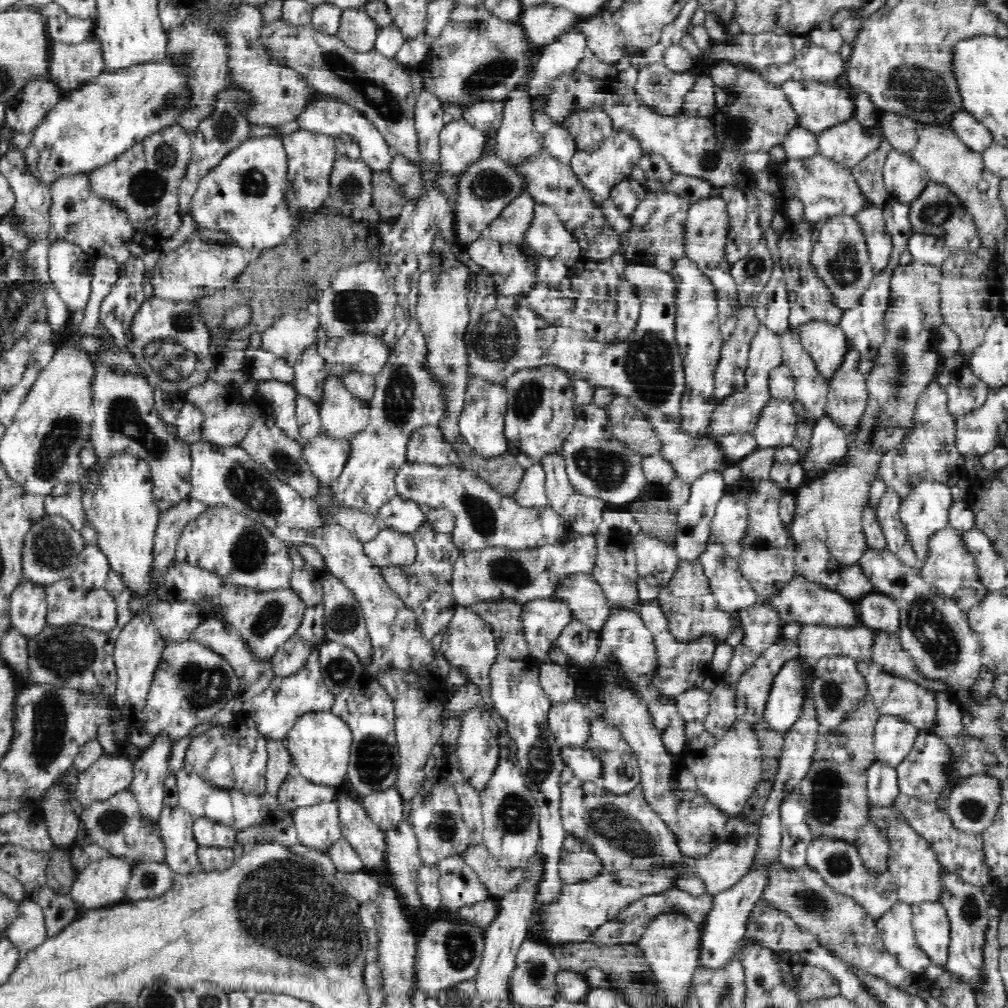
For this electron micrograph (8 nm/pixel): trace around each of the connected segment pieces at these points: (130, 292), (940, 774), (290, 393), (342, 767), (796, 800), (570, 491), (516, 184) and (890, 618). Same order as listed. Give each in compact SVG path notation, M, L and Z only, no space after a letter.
M137 257L126 264L126 270L102 300L99 322L109 334L116 337L118 348L125 348L132 339L130 326L134 313L146 300L142 283L143 262Z
M931 731L919 732L910 752L896 766L899 792L914 799L934 801L939 790L947 783L948 761L949 750L943 740Z
M278 380L259 381L257 392L271 407L271 417L288 438L303 441L300 436L299 424L295 415L296 389L293 384L284 384Z
M331 710L307 712L300 716L286 738L288 750L296 772L304 778L329 787L339 788L347 775L351 761L351 746L353 742L350 725Z
M800 788L782 802L782 842L779 863L784 870L800 870L806 865L806 849L813 839L807 825L807 811L803 806Z
M561 453L548 454L541 459L540 463L546 471L545 487L549 500L548 506L564 517L568 531L576 533L576 535L594 535L597 533L597 528L602 522L602 514L609 508L609 504L598 498L584 496L572 486Z
M487 155L480 157L458 177L458 196L456 196L454 208L453 231L455 232L455 241L460 247L465 248L487 235L487 229L492 221L499 217L502 209L510 201L525 191L525 186L522 183L522 178L515 174L502 159Z
M871 593L860 600L858 618L862 626L875 631L886 631L888 634L898 636L900 632L900 610L896 602L880 593Z

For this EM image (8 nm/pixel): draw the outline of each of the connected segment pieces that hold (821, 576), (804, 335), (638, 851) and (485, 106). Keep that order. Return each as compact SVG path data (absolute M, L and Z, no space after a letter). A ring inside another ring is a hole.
M804 538L798 540L796 544L795 573L818 582L827 590L836 591L846 566L829 552L825 541L818 538Z
M810 322L803 327L800 339L813 358L818 372L827 383L830 382L848 354L848 343L843 329L825 322Z
M565 766L560 773L559 787L561 790L560 815L565 836L582 839L584 845L594 847L596 855L604 863L605 872L620 869L657 869L669 865L683 855L678 846L676 831L670 829L668 823L659 816L659 812L655 812L655 808L648 803L644 797L644 785L641 782L627 794L612 796L598 783L586 782L574 776L572 769Z
M484 101L462 107L463 119L482 133L496 134L503 120L503 101Z

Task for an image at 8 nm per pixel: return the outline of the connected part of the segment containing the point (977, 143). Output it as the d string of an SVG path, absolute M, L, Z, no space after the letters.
M963 110L952 114L950 127L968 148L979 153L988 148L993 141L991 133L968 112Z

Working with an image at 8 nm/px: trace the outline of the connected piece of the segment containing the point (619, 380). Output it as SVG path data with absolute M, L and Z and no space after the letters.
M626 264L625 275L641 300L641 310L633 337L620 344L601 343L589 339L586 332L551 326L529 309L525 295L503 295L496 290L492 278L473 275L468 282L469 323L464 335L469 378L504 384L516 371L556 365L594 389L607 388L615 395L626 396L647 415L661 442L658 452L661 458L672 467L676 477L691 484L706 471L723 471L729 461L715 439L695 437L682 427L686 371L676 342L678 283L670 273L641 264Z

